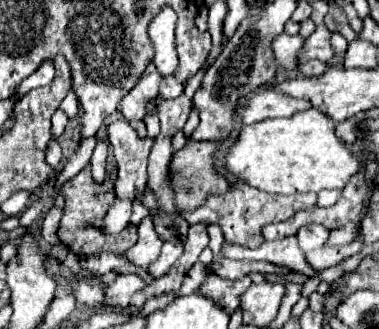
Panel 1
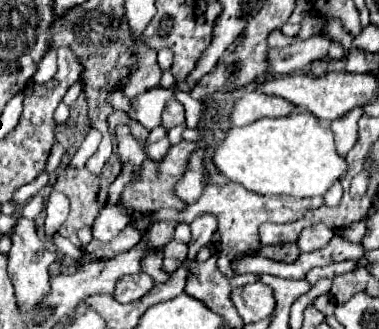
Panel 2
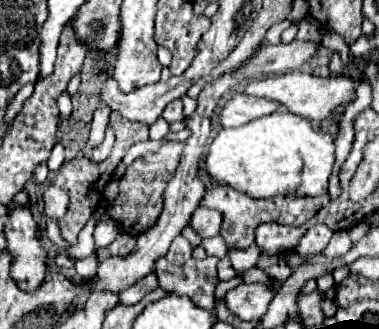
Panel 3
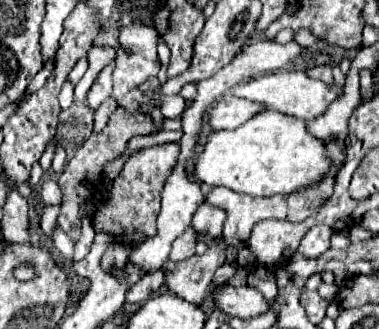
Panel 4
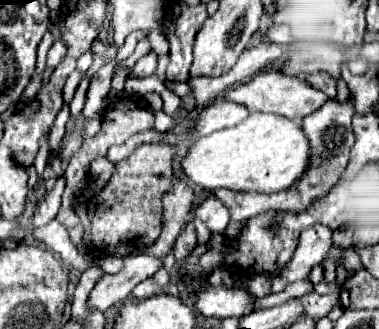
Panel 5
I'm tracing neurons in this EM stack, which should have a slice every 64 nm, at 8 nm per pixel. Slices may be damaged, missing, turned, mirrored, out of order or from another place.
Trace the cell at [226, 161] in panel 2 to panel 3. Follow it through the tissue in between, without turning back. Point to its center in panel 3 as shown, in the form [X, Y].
[279, 155]

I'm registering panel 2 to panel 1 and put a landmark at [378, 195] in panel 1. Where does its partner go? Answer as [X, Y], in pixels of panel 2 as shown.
[378, 195]

